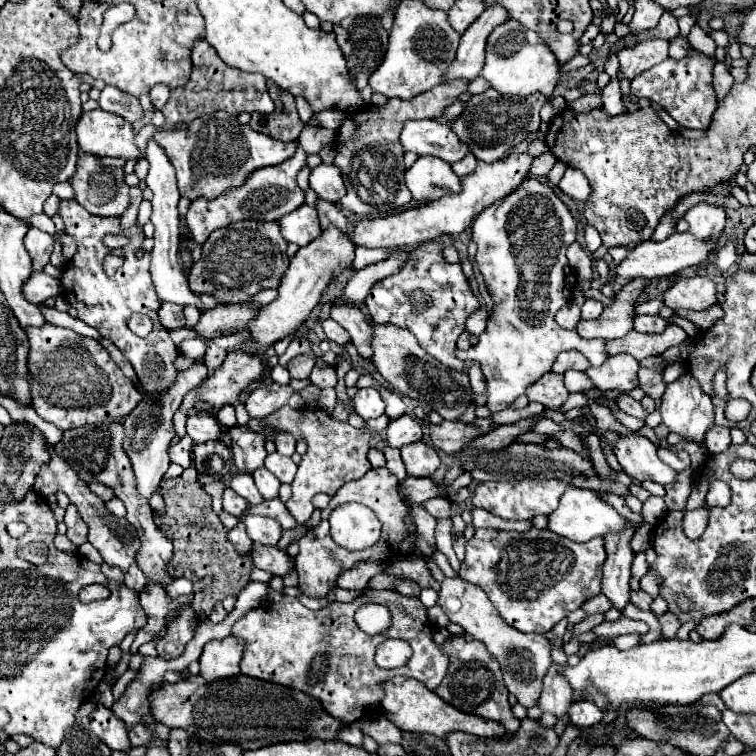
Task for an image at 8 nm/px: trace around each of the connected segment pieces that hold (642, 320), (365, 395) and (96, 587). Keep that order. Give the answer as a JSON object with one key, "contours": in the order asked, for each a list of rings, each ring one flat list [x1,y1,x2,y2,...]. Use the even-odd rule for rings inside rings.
{"contours":[[[640,315,634,319,634,329,638,333,662,333,666,325,666,319,662,319,660,315]],[[374,387,358,389,358,393,352,397,352,403,354,403,354,411,364,421,384,415,384,407,386,407,384,401,382,401,382,397,380,397,380,393]],[[92,583,92,585,86,585,86,587,80,591,80,601,90,603,90,601,96,601,96,599,106,599,108,595,110,595,110,591,108,591,106,585]]]}

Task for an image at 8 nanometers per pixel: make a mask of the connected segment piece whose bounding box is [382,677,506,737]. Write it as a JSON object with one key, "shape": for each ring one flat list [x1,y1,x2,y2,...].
{"shape":[[394,677,392,681,386,681,384,685,386,697,382,699,382,709,386,719,390,719,394,725,398,725,402,731,420,731,420,733,434,733,438,737,446,737,454,731,466,731,476,737,504,737,506,729,490,719,464,713,460,709,454,709,446,701,442,701,434,691,426,689,418,681,406,679,406,677]]}

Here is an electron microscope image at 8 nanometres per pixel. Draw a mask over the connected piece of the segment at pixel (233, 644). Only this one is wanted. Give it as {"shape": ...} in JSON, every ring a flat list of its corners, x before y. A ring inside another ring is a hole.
{"shape":[[228,635,222,641,212,641,204,645,204,651,200,657,200,675,206,681,238,675,242,653,244,653,244,645,234,635]]}

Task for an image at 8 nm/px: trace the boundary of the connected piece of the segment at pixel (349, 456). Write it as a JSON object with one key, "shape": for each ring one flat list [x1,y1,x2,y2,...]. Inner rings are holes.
{"shape":[[306,407,306,409,278,409,276,413,264,417,264,419,252,419,248,423,252,429,258,433,264,433,267,440,272,439,272,429,286,429,294,437,304,437,308,441,306,455,302,455,300,461,300,471,296,473,296,479,292,483,292,497,288,499,286,507,288,513,296,519,298,525,304,525,310,515,312,515,312,497,316,493,326,493,331,497,336,495,336,491,346,483,346,481,356,481,364,477,372,465,368,461,368,451,370,451,370,429,356,429,348,423,340,423,326,415,322,409]]}

